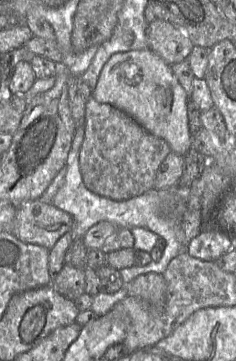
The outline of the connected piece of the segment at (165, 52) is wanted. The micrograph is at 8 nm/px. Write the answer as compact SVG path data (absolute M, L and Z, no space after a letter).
M156 18L146 29L148 48L170 66L187 60L194 44L172 23Z

